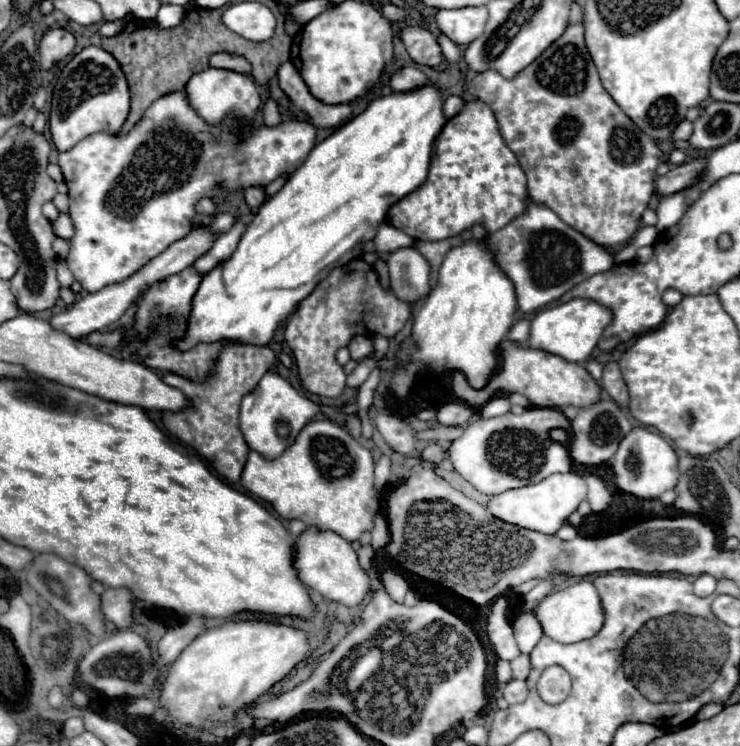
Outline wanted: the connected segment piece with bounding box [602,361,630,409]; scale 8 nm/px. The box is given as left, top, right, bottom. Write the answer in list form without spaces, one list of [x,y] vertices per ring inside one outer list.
[[[616,361],[606,363],[604,373],[602,373],[602,387],[622,409],[628,409],[630,397],[626,395],[626,383],[622,379],[622,373],[620,373],[620,367]]]

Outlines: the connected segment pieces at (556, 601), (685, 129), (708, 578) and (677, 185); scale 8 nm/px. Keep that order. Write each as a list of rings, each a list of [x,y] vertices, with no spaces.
[[[578,581],[566,589],[558,589],[542,599],[536,609],[536,617],[548,637],[558,643],[578,643],[594,637],[604,623],[604,607],[592,581]]]
[[[684,119],[684,121],[682,121],[682,123],[676,127],[676,131],[674,131],[672,139],[674,139],[674,141],[678,141],[678,139],[688,141],[688,139],[690,139],[690,135],[692,135],[692,121]]]
[[[700,575],[694,579],[694,593],[698,597],[708,597],[716,589],[716,579],[712,575]]]
[[[702,157],[694,159],[692,163],[684,163],[684,165],[670,169],[664,177],[656,177],[656,195],[660,195],[660,197],[672,195],[672,193],[682,191],[688,185],[692,185],[692,181],[698,177],[702,161],[704,161]]]

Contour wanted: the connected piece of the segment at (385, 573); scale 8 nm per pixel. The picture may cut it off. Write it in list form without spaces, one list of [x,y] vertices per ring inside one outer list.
[[[392,565],[386,567],[386,569],[382,569],[380,577],[382,577],[384,591],[386,591],[394,601],[402,603],[406,591],[408,591],[408,583],[406,583],[406,579],[404,579],[404,577],[402,577],[402,575],[392,567]]]

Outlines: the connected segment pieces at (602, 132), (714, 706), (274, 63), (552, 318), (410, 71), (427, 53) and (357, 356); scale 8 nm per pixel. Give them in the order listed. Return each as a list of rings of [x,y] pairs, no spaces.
[[[582,23],[568,25],[562,37],[558,37],[512,81],[504,79],[496,71],[484,71],[474,77],[470,91],[494,111],[506,145],[514,151],[528,177],[528,195],[536,203],[544,203],[564,223],[602,247],[626,243],[638,231],[640,215],[654,193],[654,173],[662,161],[662,151],[630,121],[630,117],[602,87],[594,61],[584,45]]]
[[[709,703],[704,705],[699,712],[695,715],[697,721],[702,721],[712,718],[714,715],[718,714],[724,706],[719,703]]]
[[[194,7],[186,13],[184,21],[174,29],[162,29],[154,21],[132,19],[124,27],[124,33],[118,33],[116,37],[110,37],[110,39],[106,37],[102,39],[102,49],[110,51],[110,55],[114,55],[114,59],[120,63],[132,95],[130,115],[122,125],[122,129],[118,131],[118,135],[126,135],[126,131],[130,131],[134,123],[138,123],[138,119],[144,115],[150,103],[154,103],[156,99],[168,93],[182,91],[192,75],[208,67],[210,55],[220,51],[232,53],[232,55],[238,53],[240,57],[246,57],[252,65],[252,77],[256,85],[268,91],[268,81],[276,75],[278,65],[290,59],[292,37],[284,31],[284,25],[282,25],[282,31],[276,31],[270,41],[254,43],[254,41],[242,39],[222,23],[222,11],[226,11],[226,7],[220,7],[220,9]]]
[[[572,299],[568,303],[542,309],[532,319],[528,347],[542,349],[542,351],[558,355],[566,361],[584,363],[590,357],[592,349],[596,347],[596,343],[598,343],[604,327],[610,323],[610,319],[612,319],[610,311],[590,299]]]
[[[404,67],[390,77],[392,91],[410,91],[410,89],[416,89],[424,83],[428,83],[428,77],[416,67]]]
[[[408,25],[402,29],[400,39],[404,41],[404,47],[408,55],[420,63],[430,65],[434,69],[442,69],[442,53],[436,37],[430,33],[424,25]]]
[[[356,335],[356,337],[350,341],[348,349],[350,349],[352,359],[354,359],[354,361],[358,361],[358,363],[360,363],[360,361],[364,361],[364,359],[368,359],[368,357],[374,353],[372,339],[370,339],[370,337],[366,337],[366,335]]]

